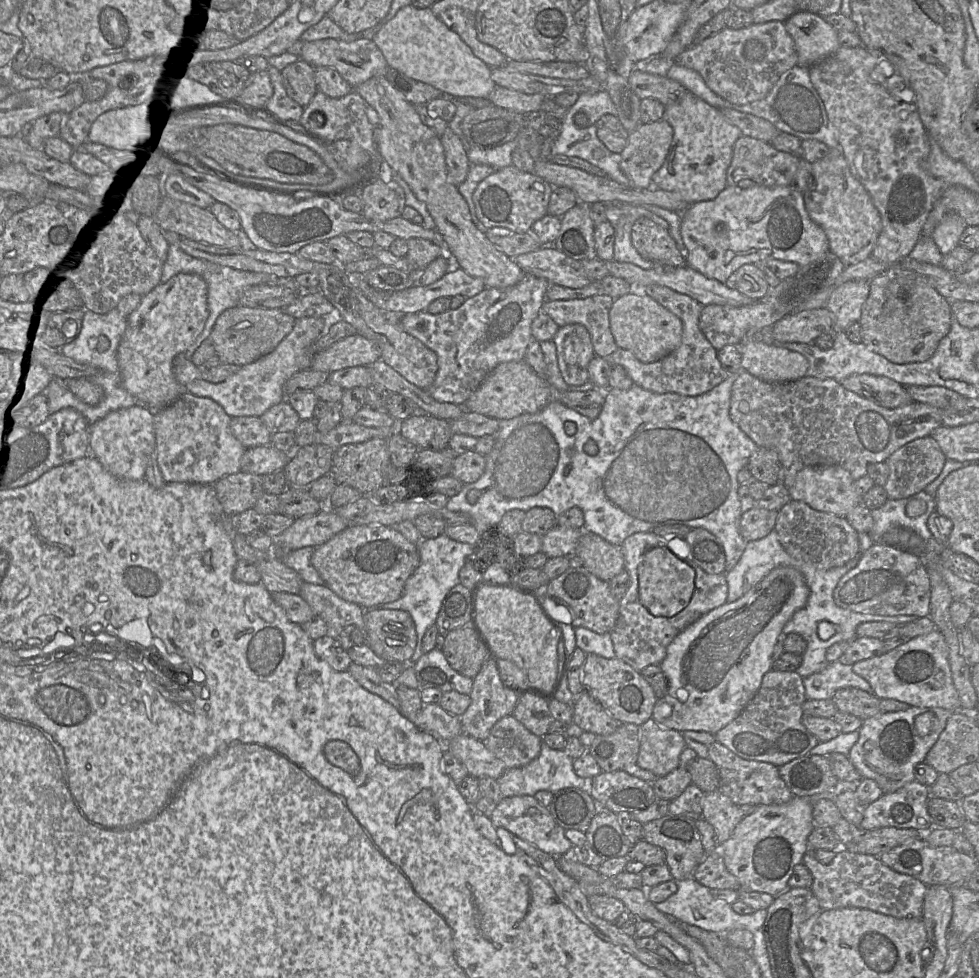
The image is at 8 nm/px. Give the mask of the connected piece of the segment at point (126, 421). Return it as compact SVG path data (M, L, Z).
M132 406L110 412L89 426L90 455L113 476L126 480L145 480L146 467L156 448L154 412L143 406Z

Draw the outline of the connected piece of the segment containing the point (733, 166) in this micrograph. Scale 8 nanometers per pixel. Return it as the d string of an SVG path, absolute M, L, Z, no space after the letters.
M741 135L733 146L731 163L727 169L727 186L738 185L748 188L754 185L765 187L792 186L800 156L775 149L771 144Z

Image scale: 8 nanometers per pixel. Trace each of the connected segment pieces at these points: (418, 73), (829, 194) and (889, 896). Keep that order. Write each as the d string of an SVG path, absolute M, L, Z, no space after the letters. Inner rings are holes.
M412 4L400 8L392 19L381 22L372 41L380 49L390 68L412 79L430 84L454 98L488 98L496 87L491 78L491 67L477 58L460 36L433 14L431 8L416 8Z
M840 147L830 148L828 154L812 164L814 181L804 192L805 208L810 219L820 226L828 239L829 250L846 266L868 258L882 230L880 214L864 186L852 175Z
M811 848L803 857L803 864L813 876L811 890L821 910L840 908L868 909L894 918L922 918L927 886L918 879L898 873L869 854L837 850L830 864L819 862Z

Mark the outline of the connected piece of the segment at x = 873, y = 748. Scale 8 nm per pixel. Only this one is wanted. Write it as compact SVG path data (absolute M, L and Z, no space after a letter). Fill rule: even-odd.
M910 706L907 710L881 712L863 720L859 728L859 739L852 746L848 758L862 778L874 780L883 793L892 793L915 780L915 766L925 761L926 755L945 729L949 717L954 713L941 707ZM925 712L936 714L939 727L927 736L919 736L914 727L915 718Z

